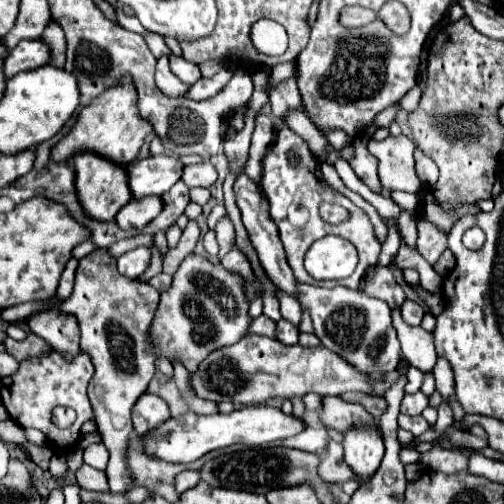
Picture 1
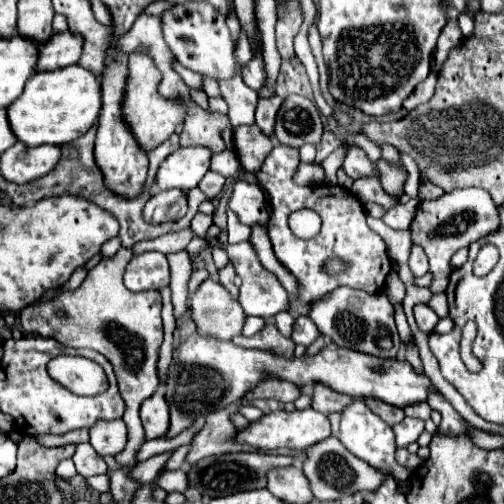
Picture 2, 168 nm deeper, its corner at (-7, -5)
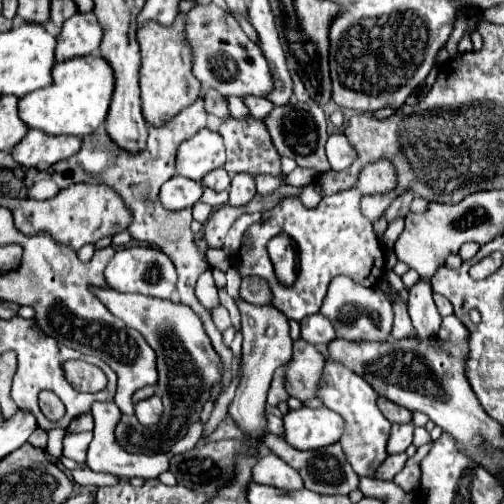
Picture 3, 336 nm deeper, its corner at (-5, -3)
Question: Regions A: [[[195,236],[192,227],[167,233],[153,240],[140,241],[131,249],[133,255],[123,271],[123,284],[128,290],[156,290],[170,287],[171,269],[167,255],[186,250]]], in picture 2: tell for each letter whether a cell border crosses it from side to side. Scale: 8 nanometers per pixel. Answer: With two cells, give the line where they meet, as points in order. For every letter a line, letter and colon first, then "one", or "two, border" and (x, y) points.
A: two, border (133, 254), (141, 251), (157, 250), (166, 255)

